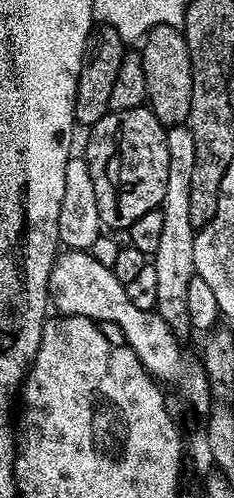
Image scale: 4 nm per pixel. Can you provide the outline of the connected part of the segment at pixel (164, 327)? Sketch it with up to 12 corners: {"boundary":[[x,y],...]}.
{"boundary":[[66,250],[50,271],[59,313],[120,326],[155,380],[209,413],[210,380],[113,268]]}

